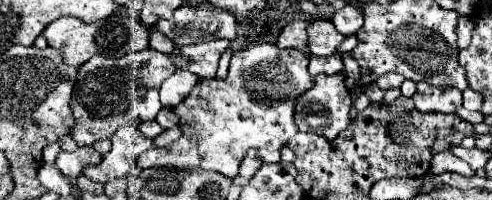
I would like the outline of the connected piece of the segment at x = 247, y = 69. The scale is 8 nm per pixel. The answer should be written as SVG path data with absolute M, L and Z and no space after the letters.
M213 40L195 46L181 46L171 62L177 68L189 70L199 78L193 92L179 102L173 112L179 118L183 136L167 148L153 148L139 160L139 168L207 168L227 178L237 176L237 168L249 148L255 148L263 162L281 162L281 148L299 130L295 126L295 98L303 90L311 90L313 78L307 74L307 54L299 48L279 48L267 42L253 42L243 50L237 50L231 58L229 76L225 80L215 78L221 54L231 42Z

